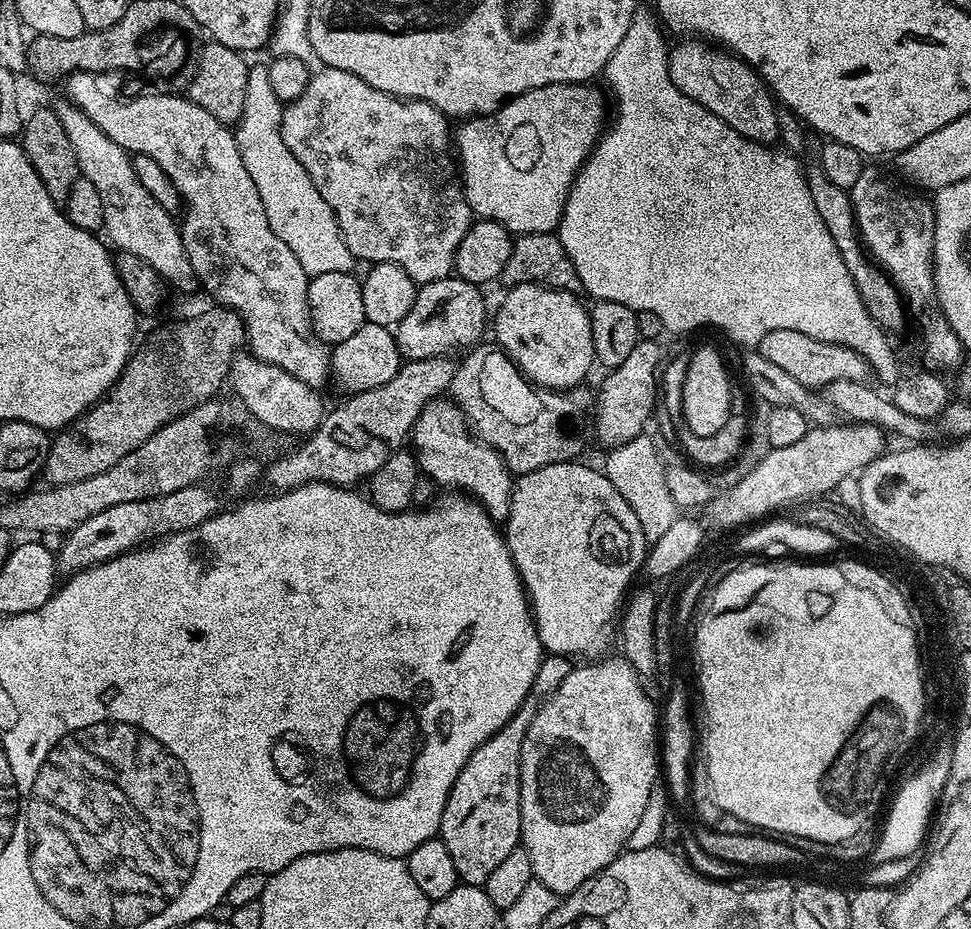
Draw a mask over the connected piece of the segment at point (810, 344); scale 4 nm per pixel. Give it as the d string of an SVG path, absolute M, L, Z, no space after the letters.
M770 330L758 346L762 358L774 362L780 369L786 370L802 386L813 390L823 390L830 382L839 380L867 381L870 376L868 364L857 352L844 348L841 344L818 342L810 334L798 334L798 330Z

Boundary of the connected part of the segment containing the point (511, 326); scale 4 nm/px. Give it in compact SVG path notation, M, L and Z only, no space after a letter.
M520 284L517 288L509 288L503 293L504 301L500 309L494 312L494 328L496 324L495 343L504 349L516 367L532 381L533 384L549 390L578 388L585 383L588 371L594 368L596 355L590 330L589 309L583 308L571 292L559 292L556 288L544 288L540 284Z

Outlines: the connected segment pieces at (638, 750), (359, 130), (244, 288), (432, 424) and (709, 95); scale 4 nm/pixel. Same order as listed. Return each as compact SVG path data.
M609 655L607 658L597 659L595 662L584 662L573 667L566 678L537 707L534 718L522 738L522 758L520 759L520 844L526 850L528 861L532 867L534 879L542 882L558 898L563 898L572 892L582 882L586 882L592 876L596 876L603 868L610 866L621 852L625 851L630 834L642 822L642 814L646 814L646 806L654 794L652 788L656 784L656 772L661 771L662 760L658 755L658 708L652 705L648 692L643 688L642 677L632 668L629 660L619 655Z
M321 67L319 71L313 71L309 75L306 90L302 90L302 94L298 94L296 100L289 100L284 104L282 142L286 142L290 154L294 154L298 162L302 162L302 170L310 174L310 182L314 182L314 186L318 186L318 194L326 198L326 206L334 210L334 218L338 222L342 238L353 257L357 261L370 260L373 265L392 263L400 267L417 285L453 275L456 251L466 230L472 225L474 213L464 197L464 185L457 179L458 168L454 163L454 132L451 127L448 129L449 117L424 100L401 100L400 97L391 96L382 90L374 90L374 86L362 82L362 78L354 74L346 74L346 70Z
M91 70L71 73L66 83L67 99L81 108L106 138L114 138L129 154L154 158L154 162L166 170L166 178L174 182L184 207L184 220L179 221L180 237L199 287L205 288L219 307L240 317L252 355L286 370L286 374L294 374L298 382L323 389L323 384L330 380L330 352L312 333L312 320L308 317L310 278L306 270L302 270L302 262L298 262L294 250L270 230L266 210L262 210L262 198L258 198L258 186L254 186L254 178L250 178L246 162L242 162L233 129L184 94L167 96L164 92L152 92L149 96L128 96L123 100L116 92L104 92L99 78Z
M440 403L426 405L412 428L410 444L413 444L411 447L421 473L429 476L434 483L441 484L444 490L459 490L480 501L490 519L497 522L507 520L513 473L508 471L506 462L489 444L469 434L463 425L460 427L452 422L449 412Z
M700 38L685 40L688 41L673 47L668 54L668 73L674 86L678 86L686 98L698 102L698 106L706 106L710 114L718 114L718 118L722 118L726 126L738 130L738 134L759 144L775 145L780 135L775 114L777 101L760 73L719 46Z

